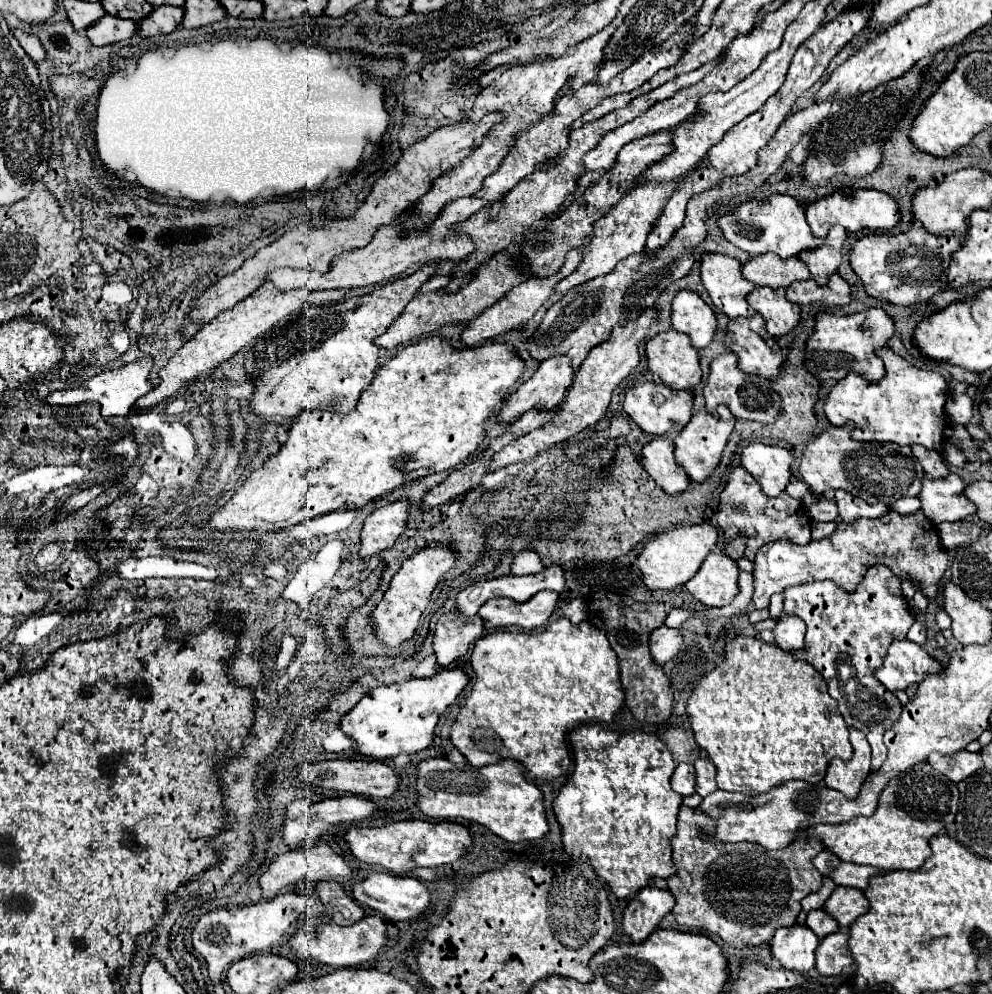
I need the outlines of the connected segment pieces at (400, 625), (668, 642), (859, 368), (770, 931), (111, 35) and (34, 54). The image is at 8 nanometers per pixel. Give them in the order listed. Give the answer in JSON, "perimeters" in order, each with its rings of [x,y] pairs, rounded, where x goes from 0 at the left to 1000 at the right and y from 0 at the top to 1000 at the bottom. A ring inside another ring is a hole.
{"perimeters":[[[[433,547],[427,553],[423,553],[421,557],[417,557],[415,561],[407,563],[405,571],[395,581],[393,592],[389,594],[385,606],[375,616],[375,624],[377,624],[377,632],[379,632],[377,636],[385,648],[403,650],[405,646],[415,642],[415,638],[423,626],[423,620],[433,606],[435,594],[446,584],[446,579],[458,569],[458,563],[460,563],[460,557],[452,551],[452,547]]],[[[665,630],[655,640],[655,660],[661,668],[671,668],[683,658],[685,648],[688,648],[685,634]]],[[[879,310],[859,318],[841,318],[835,314],[823,316],[819,338],[813,342],[810,370],[825,382],[847,382],[855,374],[865,374],[873,382],[887,382],[891,366],[881,356],[881,350],[891,348],[901,336],[901,324],[889,310]]],[[[685,813],[683,833],[679,845],[675,845],[681,879],[671,885],[681,903],[677,913],[681,928],[724,940],[742,954],[764,952],[774,948],[784,934],[800,932],[802,922],[808,918],[806,905],[829,889],[829,879],[819,871],[819,863],[829,857],[829,849],[808,843],[792,851],[792,855],[772,855],[756,847],[708,847],[702,841],[702,831],[716,835],[718,827],[716,821],[702,813]]],[[[105,14],[93,26],[87,28],[87,36],[95,46],[107,46],[121,40],[127,40],[137,34],[137,24],[133,20],[123,20],[119,16]]],[[[14,30],[12,34],[14,34],[14,38],[20,42],[20,46],[24,48],[24,52],[26,52],[34,62],[38,62],[38,60],[44,58],[44,48],[42,48],[40,40],[38,40],[34,34],[26,34],[26,32],[22,32],[22,30]]]]}

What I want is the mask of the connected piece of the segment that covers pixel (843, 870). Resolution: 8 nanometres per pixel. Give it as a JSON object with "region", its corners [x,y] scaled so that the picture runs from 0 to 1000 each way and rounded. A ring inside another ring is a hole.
{"region":[[[845,869],[835,883],[843,889],[843,891],[855,891],[855,893],[865,893],[871,895],[875,891],[875,883],[885,879],[889,875],[881,873],[881,871],[865,871],[865,869]]]}

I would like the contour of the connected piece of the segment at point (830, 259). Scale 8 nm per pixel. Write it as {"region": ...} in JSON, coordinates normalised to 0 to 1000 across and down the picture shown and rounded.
{"region":[[[841,227],[837,229],[829,247],[804,256],[804,260],[817,270],[817,276],[825,286],[833,286],[837,276],[845,272],[849,264],[851,243],[853,243],[853,231],[849,227]]]}

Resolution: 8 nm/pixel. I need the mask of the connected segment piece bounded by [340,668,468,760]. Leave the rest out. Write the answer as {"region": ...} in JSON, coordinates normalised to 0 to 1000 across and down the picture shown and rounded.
{"region":[[[446,674],[435,682],[411,684],[403,688],[383,690],[371,696],[349,720],[343,724],[343,734],[357,744],[359,757],[377,765],[397,763],[399,759],[419,759],[435,748],[438,732],[444,718],[458,708],[466,692],[472,688],[468,674]]]}

